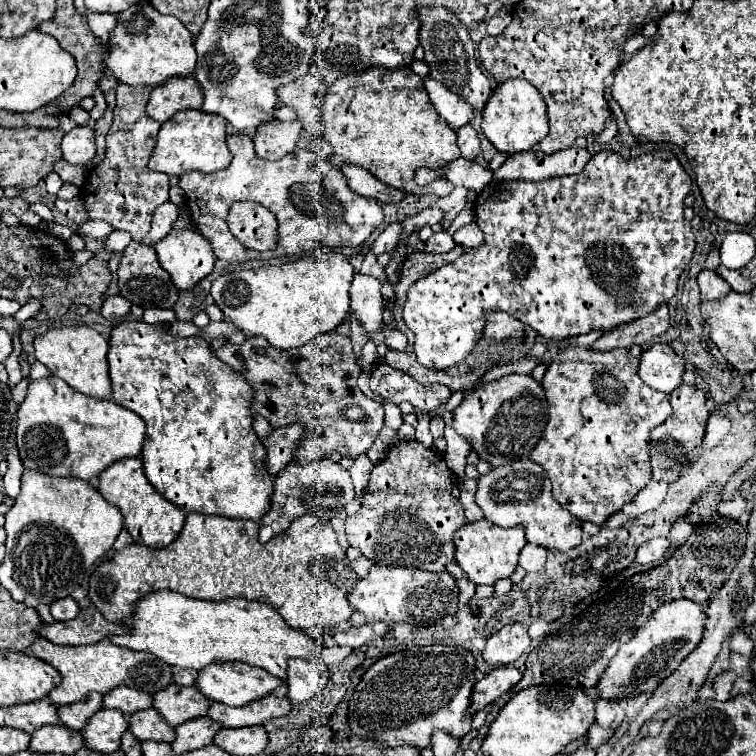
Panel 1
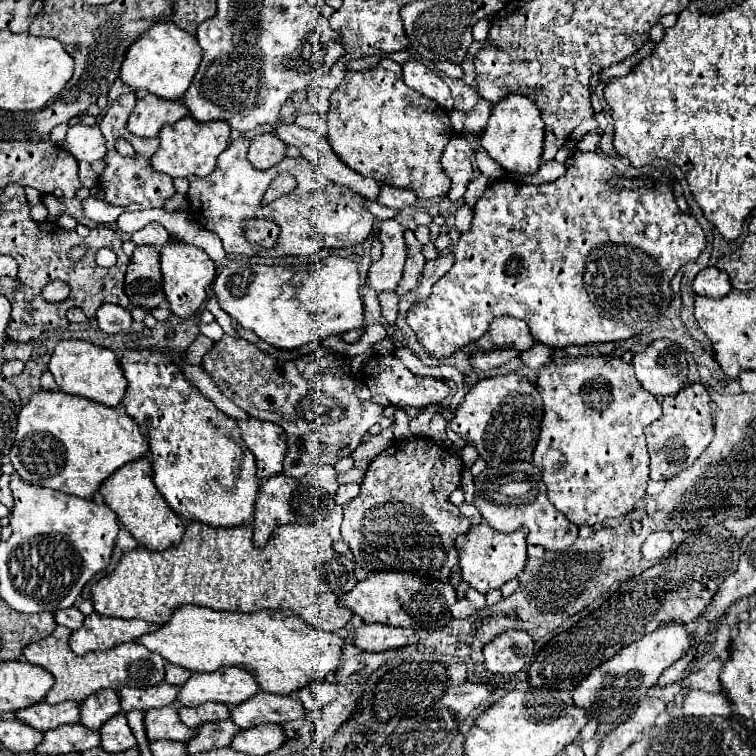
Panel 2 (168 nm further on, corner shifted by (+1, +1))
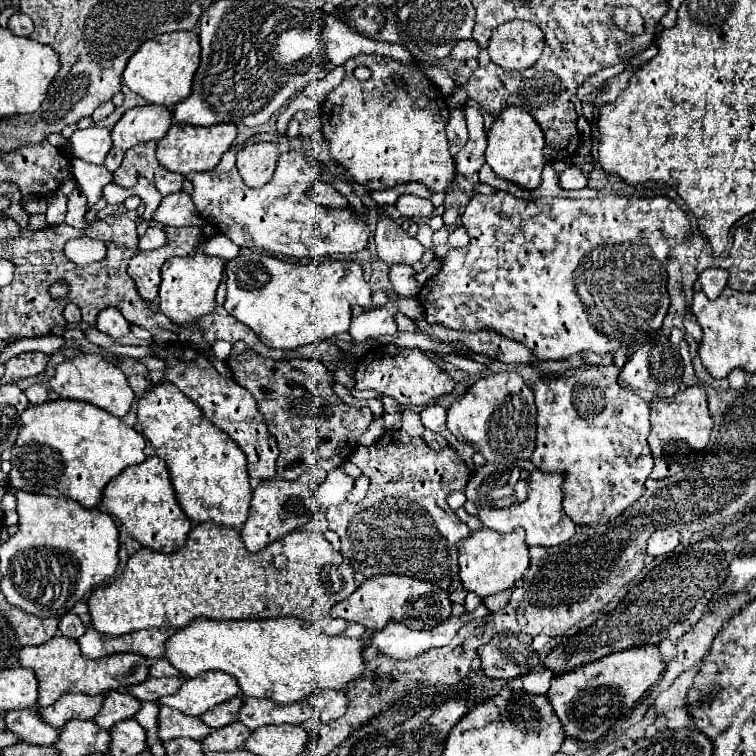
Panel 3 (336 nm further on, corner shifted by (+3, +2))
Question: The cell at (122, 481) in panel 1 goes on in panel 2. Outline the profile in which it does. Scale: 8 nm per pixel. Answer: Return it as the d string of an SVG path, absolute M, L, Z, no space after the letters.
M147 456L125 464L119 468L119 472L111 474L103 486L101 486L101 496L105 498L105 504L117 514L117 518L123 522L123 526L133 534L139 546L145 546L149 550L167 550L171 546L177 546L185 534L185 524L183 520L169 508L161 492L157 490L153 482L153 466Z

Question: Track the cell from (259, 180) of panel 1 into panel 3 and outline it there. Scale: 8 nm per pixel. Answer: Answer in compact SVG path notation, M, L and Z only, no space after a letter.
M297 151L281 153L273 179L265 187L259 187L259 189L247 187L235 167L231 173L191 175L193 201L195 201L197 211L209 225L217 227L219 233L227 235L239 247L257 247L257 249L269 251L271 255L287 255L287 257L297 257L297 259L323 257L323 255L347 255L347 253L363 251L369 239L367 223L355 213L349 213L349 211L339 213L337 209L327 209L327 207L313 203L313 199L309 197L309 189L315 185L317 179L319 179L317 167L307 163L307 159Z

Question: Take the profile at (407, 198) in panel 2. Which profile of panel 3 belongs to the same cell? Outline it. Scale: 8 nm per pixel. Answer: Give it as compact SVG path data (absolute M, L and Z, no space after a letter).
M401 195L395 203L397 211L405 217L429 217L433 213L433 203L417 195Z

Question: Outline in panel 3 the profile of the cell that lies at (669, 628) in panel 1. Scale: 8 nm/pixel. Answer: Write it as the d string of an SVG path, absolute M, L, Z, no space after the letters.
M657 645L637 649L631 647L629 651L607 655L601 661L591 661L553 679L547 697L555 709L555 715L563 721L567 737L595 741L603 737L607 729L637 703L637 699L661 677L663 671L665 661Z

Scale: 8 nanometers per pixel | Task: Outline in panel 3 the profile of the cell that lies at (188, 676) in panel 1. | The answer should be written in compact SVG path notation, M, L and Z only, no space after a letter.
M157 659L157 661L153 661L151 667L149 667L149 673L151 673L153 677L163 677L163 673L171 673L169 677L183 677L181 671L177 671L167 659Z

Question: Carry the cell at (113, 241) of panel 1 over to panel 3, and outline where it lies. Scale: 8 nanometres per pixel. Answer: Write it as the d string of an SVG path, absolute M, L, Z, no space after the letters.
M149 227L145 231L145 235L139 239L139 249L141 251L151 251L151 249L157 249L157 247L163 247L165 245L165 233L159 229L159 227Z

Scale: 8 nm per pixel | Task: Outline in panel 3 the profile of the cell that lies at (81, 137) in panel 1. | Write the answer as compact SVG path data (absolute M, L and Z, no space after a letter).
M89 127L89 129L77 129L69 137L71 155L77 159L83 159L87 163L101 165L107 151L111 149L111 135L109 129L103 127Z

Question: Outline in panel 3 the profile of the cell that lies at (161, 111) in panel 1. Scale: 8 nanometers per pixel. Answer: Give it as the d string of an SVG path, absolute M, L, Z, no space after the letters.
M143 105L129 109L113 127L113 147L105 159L105 169L115 171L125 151L141 141L159 141L171 127L173 113L161 105Z

